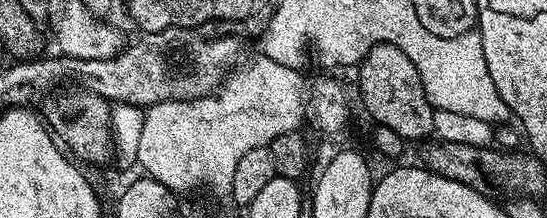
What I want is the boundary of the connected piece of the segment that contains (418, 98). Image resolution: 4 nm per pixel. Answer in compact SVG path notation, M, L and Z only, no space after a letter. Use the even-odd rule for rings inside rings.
M376 45L371 47L371 51L361 62L359 72L361 72L361 101L365 104L366 111L374 117L372 120L376 124L391 127L391 131L395 131L395 135L405 138L409 143L417 140L420 142L434 132L432 123L434 108L429 104L427 95L423 91L416 60L410 54L404 53L394 45Z

